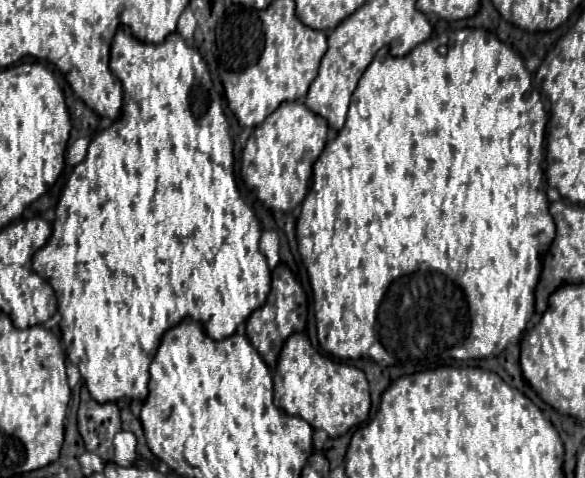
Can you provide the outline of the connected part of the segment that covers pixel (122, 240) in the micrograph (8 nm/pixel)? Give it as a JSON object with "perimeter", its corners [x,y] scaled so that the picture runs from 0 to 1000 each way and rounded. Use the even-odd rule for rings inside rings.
{"perimeter":[[[207,59],[193,79],[190,100],[190,146],[210,172],[210,234],[207,247],[183,272],[169,276],[152,301],[149,331],[125,351],[111,397],[97,427],[97,456],[91,464],[91,490],[84,506],[56,536],[56,556],[84,586],[94,607],[104,657],[104,699],[111,715],[115,753],[128,762],[152,812],[162,841],[203,841],[210,833],[224,841],[248,841],[255,824],[255,762],[265,749],[265,732],[285,690],[313,674],[320,661],[344,674],[350,699],[364,711],[391,707],[422,669],[429,649],[439,649],[456,628],[456,607],[463,607],[463,565],[453,536],[443,523],[446,473],[431,435],[419,431],[410,400],[402,385],[398,293],[391,285],[391,259],[381,230],[374,197],[364,188],[364,172],[354,138],[330,130],[333,105],[316,92],[316,84],[299,67],[279,92],[244,92]]]}

